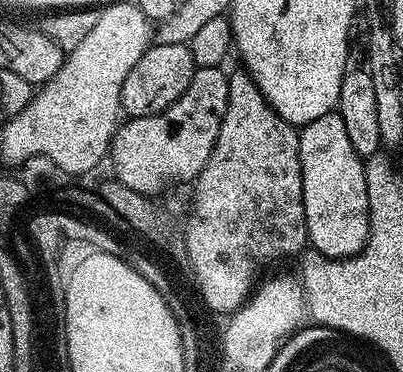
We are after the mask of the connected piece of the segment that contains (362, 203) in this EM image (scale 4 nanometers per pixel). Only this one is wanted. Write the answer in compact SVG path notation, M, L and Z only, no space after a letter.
M336 113L316 117L298 131L298 148L309 246L326 259L350 259L360 254L370 236L366 168L363 156L356 154L348 141L344 121Z

